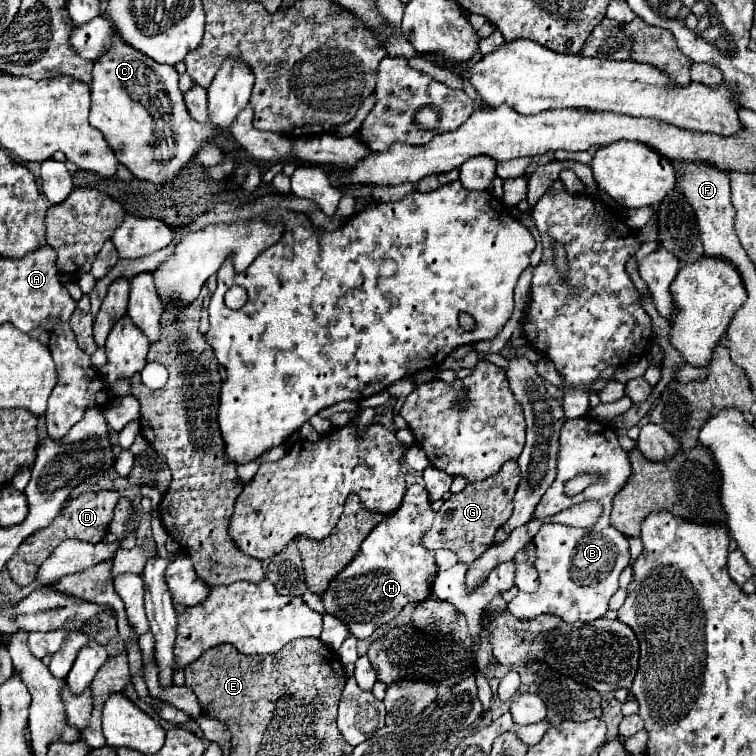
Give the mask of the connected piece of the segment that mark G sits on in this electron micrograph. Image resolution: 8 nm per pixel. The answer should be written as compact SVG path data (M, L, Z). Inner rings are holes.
M510 461L502 467L502 471L486 481L478 481L468 485L462 493L452 495L440 511L436 513L434 523L422 535L422 547L436 551L436 549L450 549L456 553L458 563L470 567L486 549L494 545L494 535L512 515L512 499L520 483L520 471L516 461Z

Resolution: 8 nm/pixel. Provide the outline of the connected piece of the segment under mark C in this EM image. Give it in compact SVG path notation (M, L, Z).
M114 35L114 51L104 55L94 63L94 79L90 83L92 91L92 109L90 125L96 127L104 139L112 145L116 159L126 165L136 179L152 181L156 185L166 185L176 179L180 171L194 159L204 143L210 143L216 135L222 135L222 129L214 123L198 123L188 115L188 109L178 87L178 73L170 65L158 65L150 57L126 47L118 35Z

